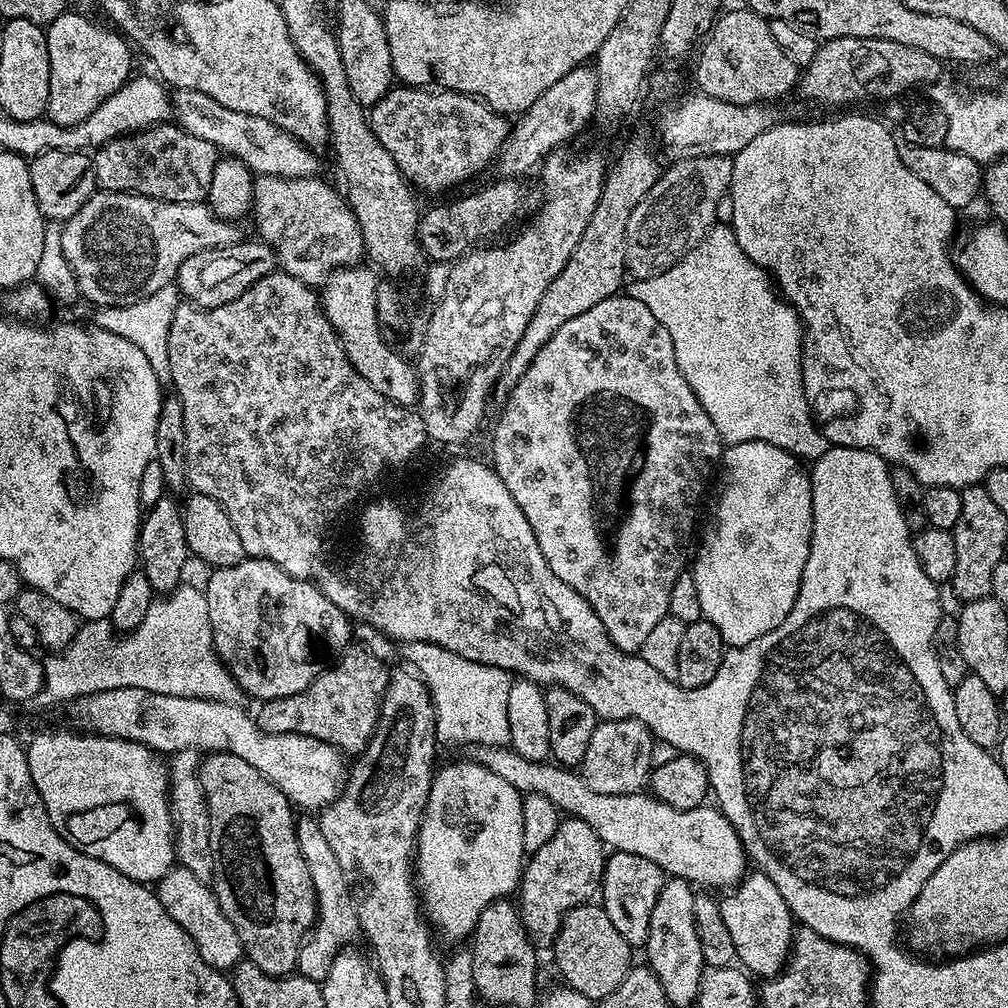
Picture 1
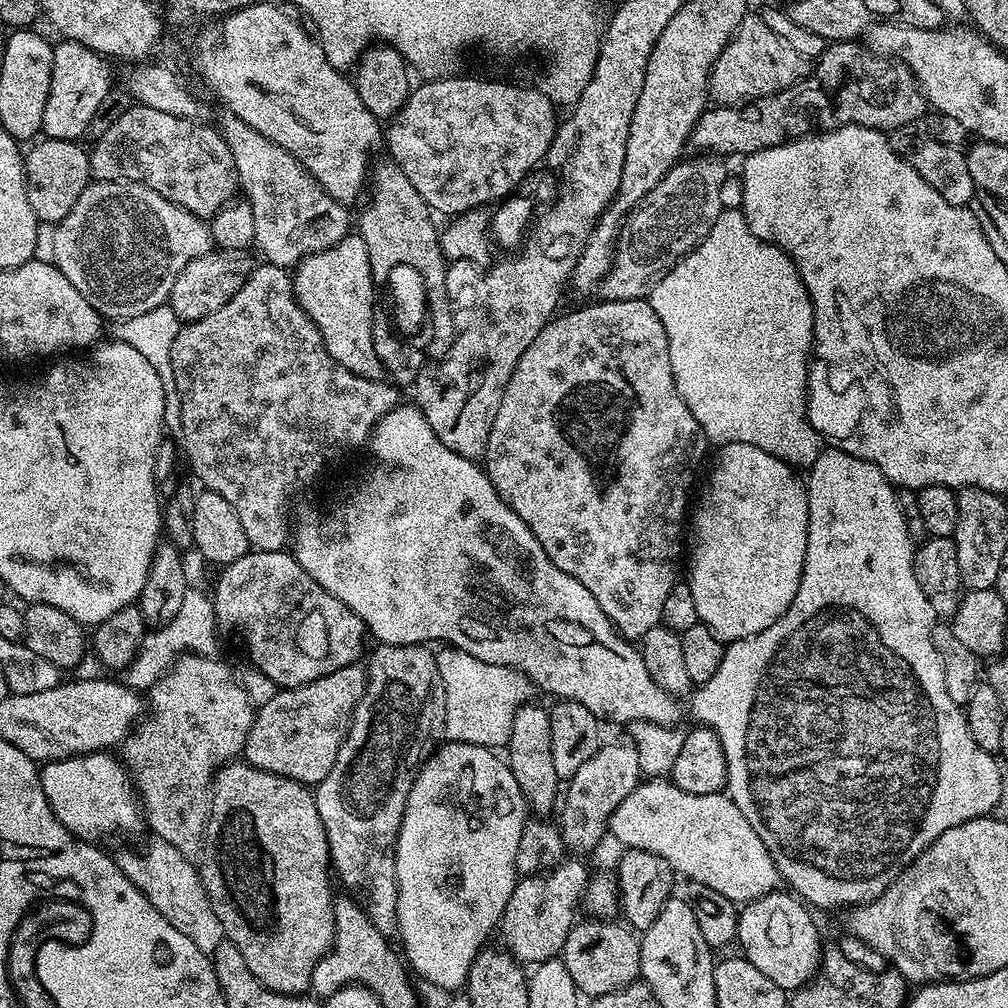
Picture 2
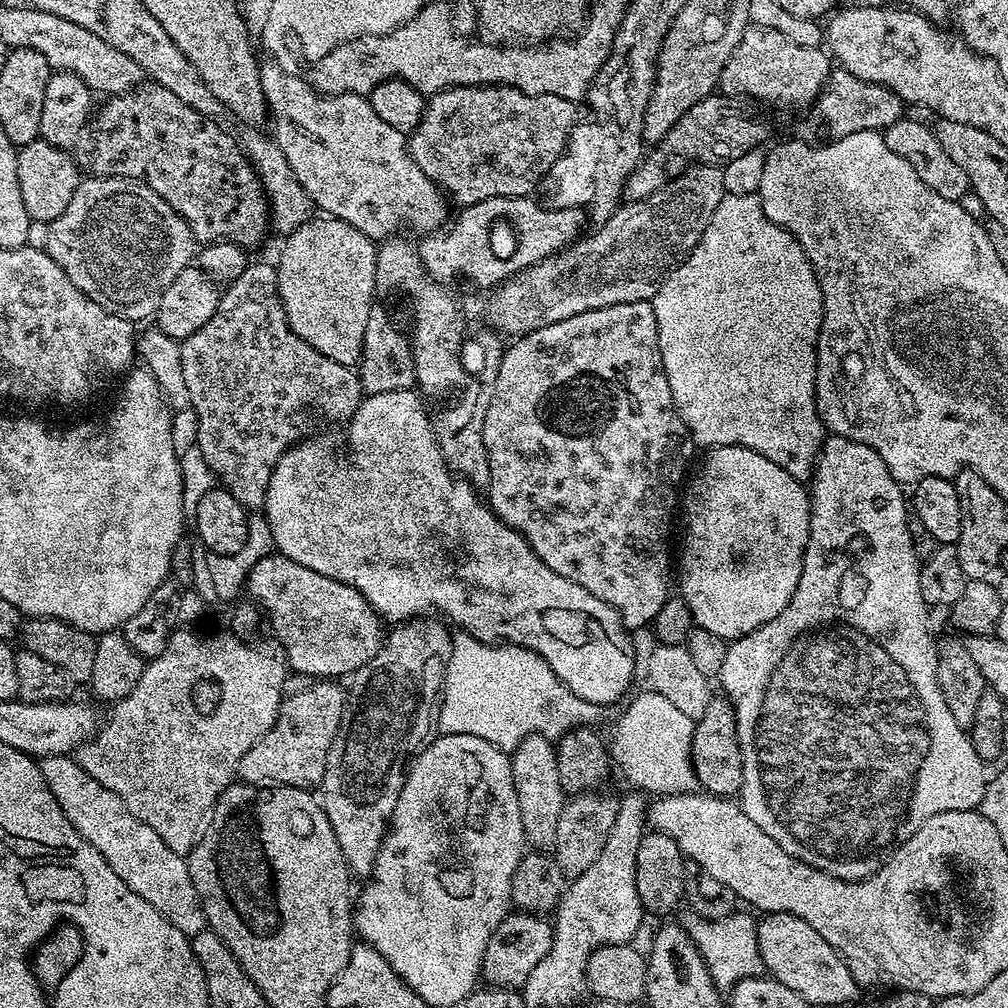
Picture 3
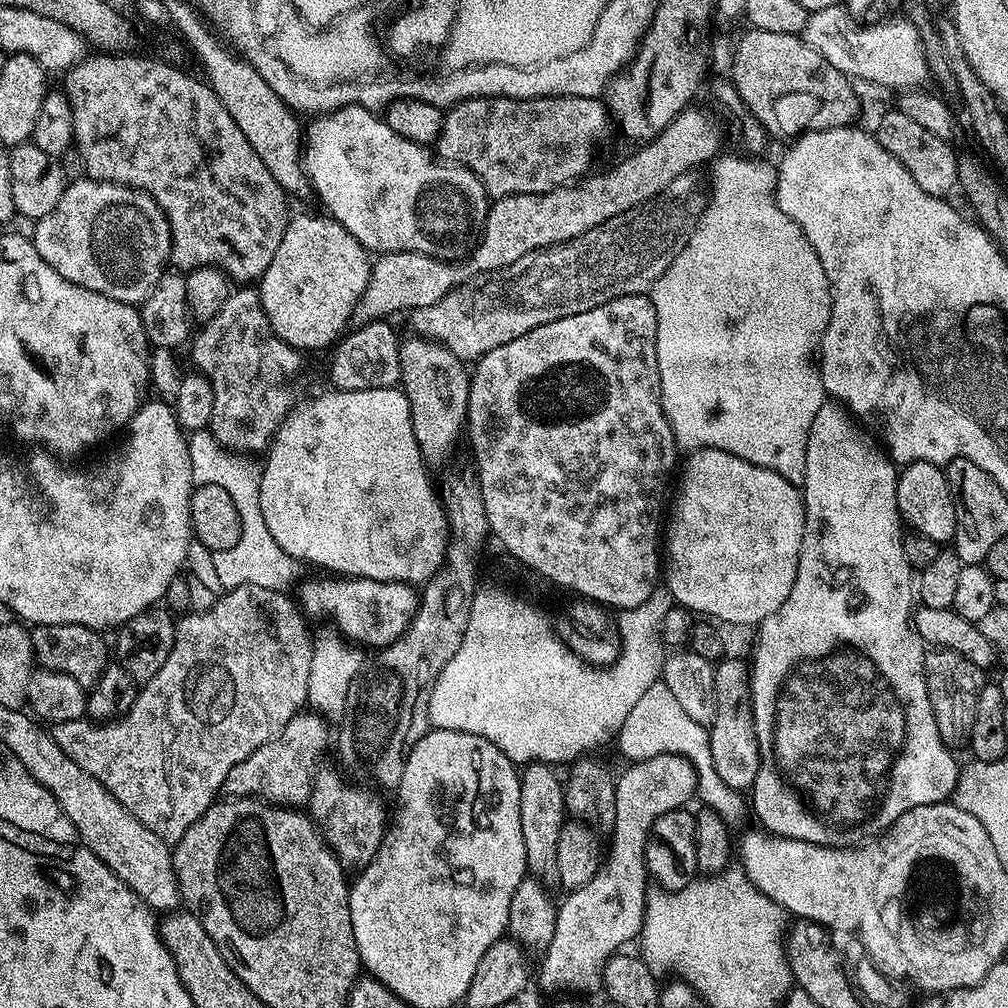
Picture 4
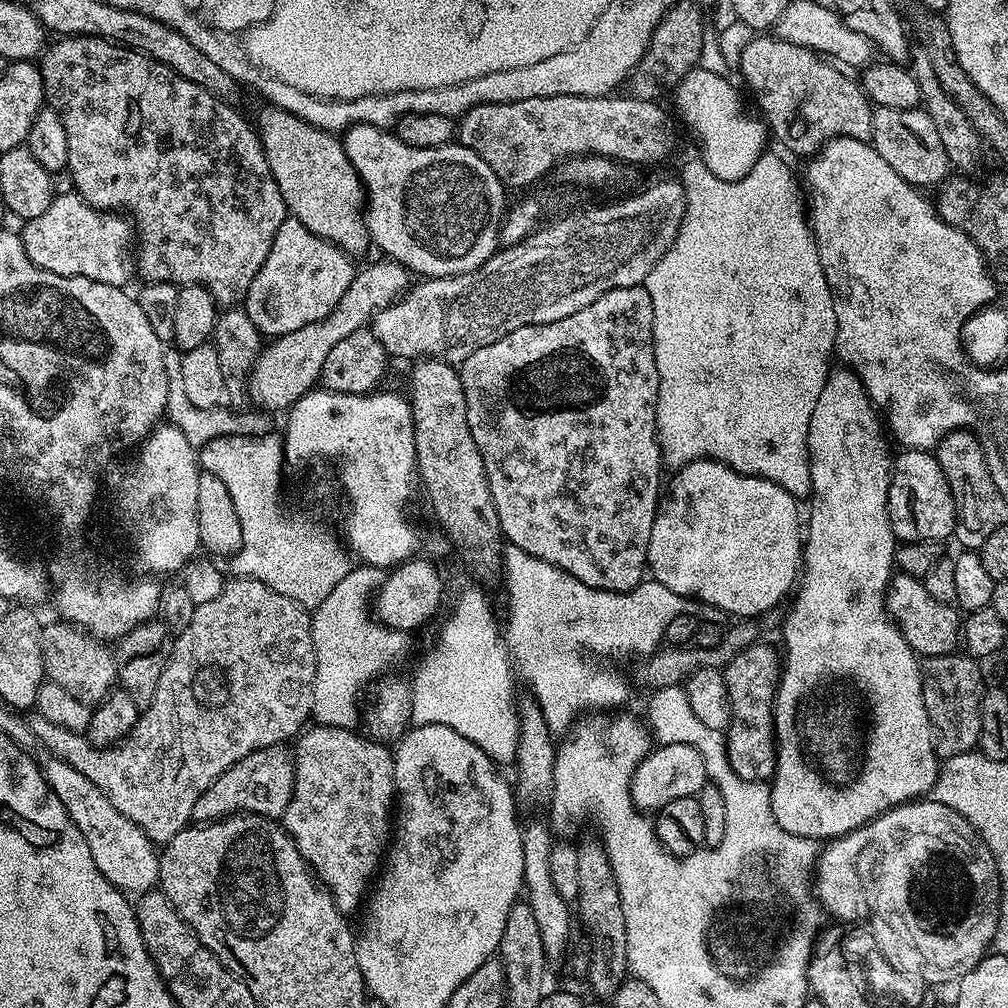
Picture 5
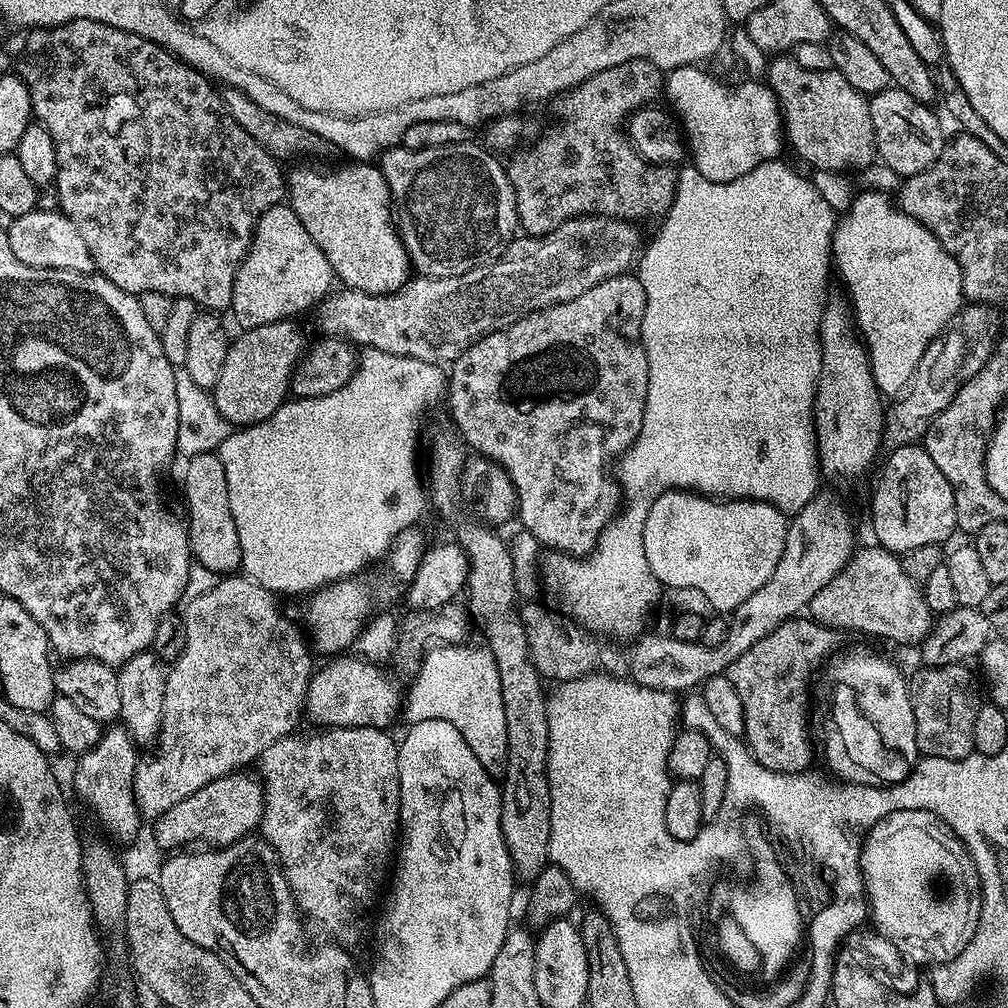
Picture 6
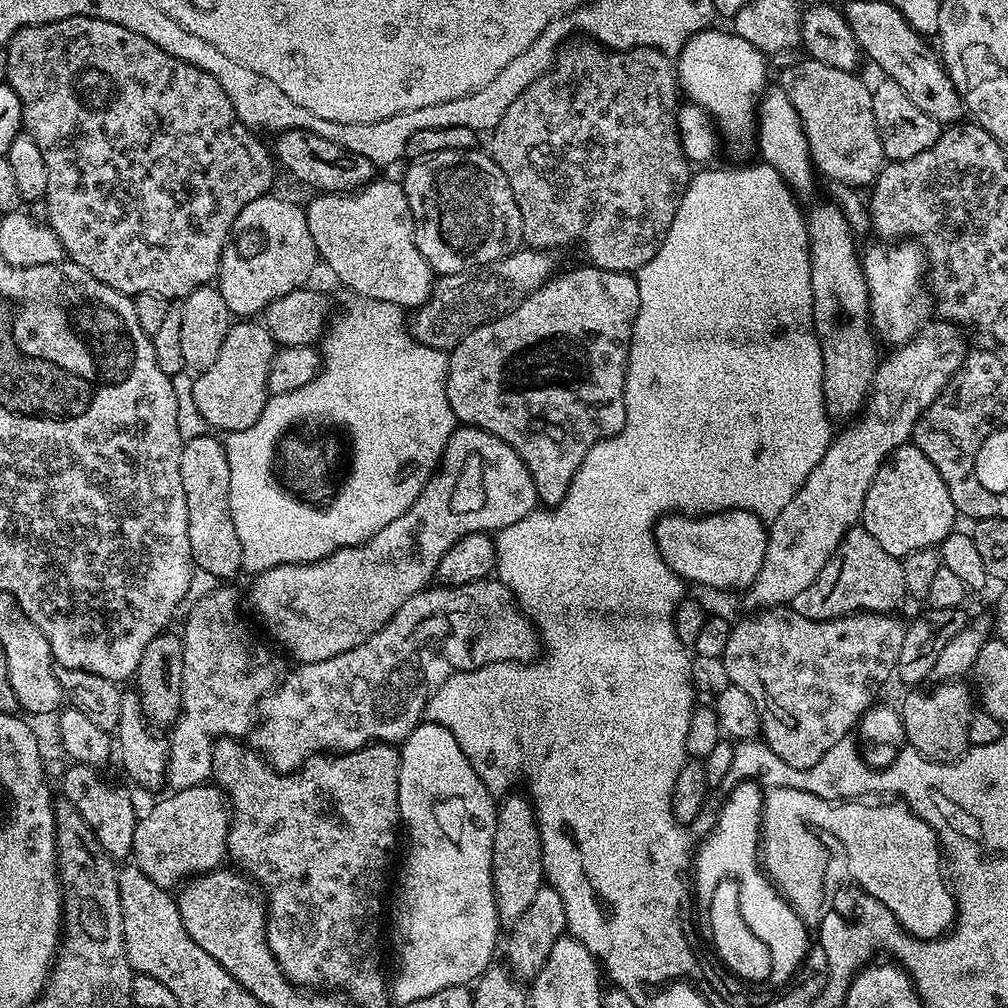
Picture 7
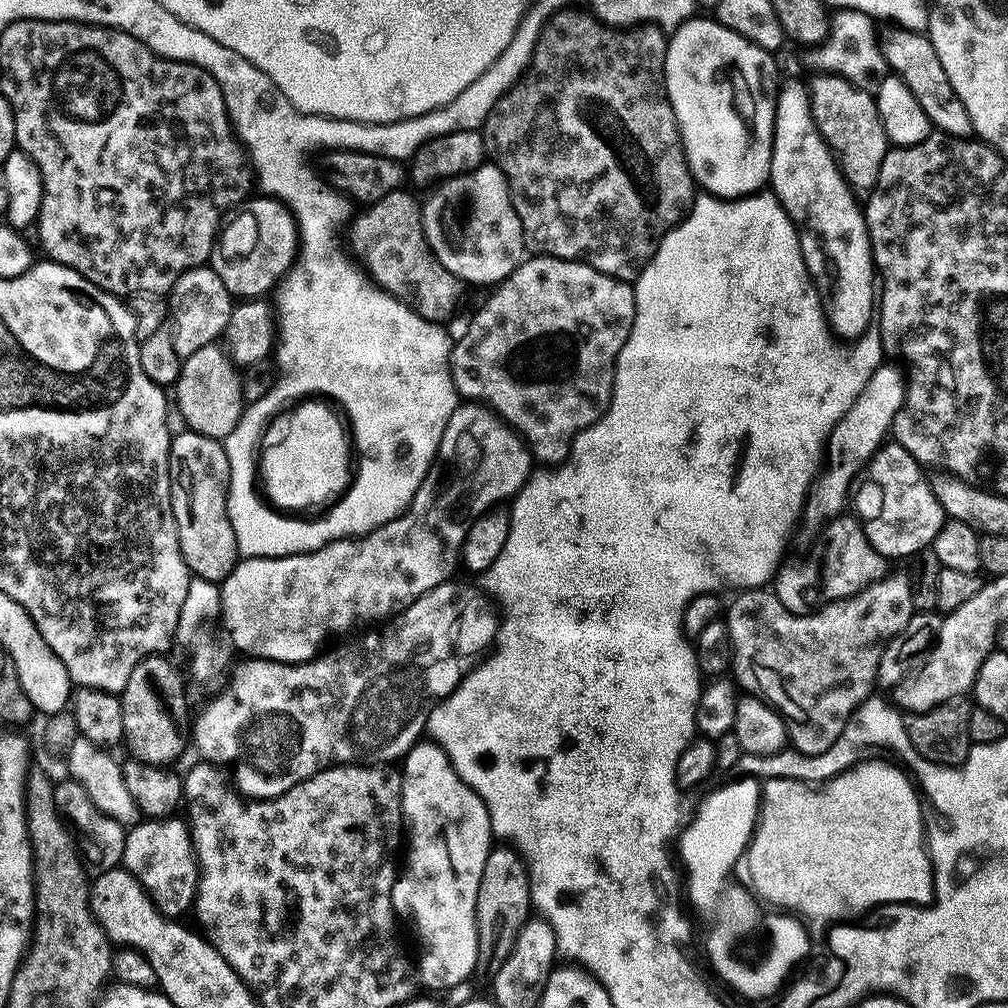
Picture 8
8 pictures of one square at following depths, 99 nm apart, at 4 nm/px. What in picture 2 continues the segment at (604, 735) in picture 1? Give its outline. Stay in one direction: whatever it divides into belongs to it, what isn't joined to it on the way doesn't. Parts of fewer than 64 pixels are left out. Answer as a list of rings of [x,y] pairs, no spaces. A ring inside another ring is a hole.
[[[631,739],[616,740],[613,744],[607,742],[601,743],[596,753],[588,758],[578,772],[567,781],[566,791],[562,796],[562,807],[559,809],[560,820],[558,819],[558,827],[560,835],[564,837],[565,849],[574,851],[576,854],[584,854],[580,852],[588,852],[596,843],[599,842],[610,828],[610,821],[614,810],[618,810],[618,806],[632,793],[632,791],[642,782],[642,773],[639,768],[638,750]]]

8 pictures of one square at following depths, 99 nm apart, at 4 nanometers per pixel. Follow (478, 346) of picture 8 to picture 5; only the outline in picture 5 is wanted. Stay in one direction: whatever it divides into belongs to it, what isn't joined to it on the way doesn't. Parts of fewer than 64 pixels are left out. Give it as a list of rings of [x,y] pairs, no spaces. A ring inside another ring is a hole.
[[[626,286],[610,290],[602,294],[602,298],[594,298],[590,306],[582,306],[582,310],[570,314],[570,318],[522,326],[506,334],[506,338],[498,338],[498,342],[490,342],[490,346],[482,346],[482,350],[474,350],[474,354],[470,354],[470,358],[466,358],[458,368],[462,390],[466,394],[466,422],[470,426],[474,446],[478,446],[478,454],[482,456],[490,498],[500,523],[501,537],[507,543],[526,550],[526,554],[542,562],[550,562],[555,568],[578,578],[578,582],[607,592],[633,592],[640,581],[645,579],[650,530],[654,526],[656,509],[662,499],[662,457],[656,430],[656,403],[660,383],[652,345],[653,322],[654,310],[647,287]]]

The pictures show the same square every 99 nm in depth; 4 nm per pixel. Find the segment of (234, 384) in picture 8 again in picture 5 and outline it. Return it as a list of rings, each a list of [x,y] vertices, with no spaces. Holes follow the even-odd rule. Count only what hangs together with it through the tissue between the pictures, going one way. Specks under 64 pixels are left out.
[[[380,258],[377,264],[368,264],[364,269],[353,275],[350,286],[346,286],[346,294],[326,318],[318,322],[310,322],[310,326],[302,326],[302,330],[294,330],[291,334],[269,339],[261,347],[260,354],[252,364],[248,374],[247,399],[257,409],[269,414],[283,413],[291,408],[298,398],[313,391],[317,387],[322,366],[334,345],[347,338],[350,334],[363,329],[376,313],[393,304],[397,298],[404,295],[410,287],[410,273],[397,260]]]

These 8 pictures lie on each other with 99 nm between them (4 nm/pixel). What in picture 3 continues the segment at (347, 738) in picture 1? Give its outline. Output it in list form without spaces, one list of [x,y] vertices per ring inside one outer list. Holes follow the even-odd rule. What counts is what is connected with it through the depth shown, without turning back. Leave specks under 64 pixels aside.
[[[314,682],[310,688],[304,688],[287,697],[281,703],[280,713],[274,722],[272,729],[267,732],[246,754],[242,754],[242,762],[238,762],[236,776],[243,783],[255,784],[258,788],[307,788],[315,789],[324,779],[326,770],[326,758],[330,754],[330,746],[340,729],[340,723],[344,721],[344,706],[346,692],[336,682]]]

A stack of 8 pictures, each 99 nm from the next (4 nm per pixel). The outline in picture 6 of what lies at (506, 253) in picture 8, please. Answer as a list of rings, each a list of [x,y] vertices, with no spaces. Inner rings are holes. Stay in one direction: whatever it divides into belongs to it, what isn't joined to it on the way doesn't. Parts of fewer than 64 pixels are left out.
[[[472,143],[447,144],[426,150],[397,146],[379,157],[378,167],[384,173],[392,192],[392,203],[398,209],[400,241],[408,251],[411,267],[421,276],[462,274],[493,259],[517,235],[516,189],[508,181],[505,165],[499,164],[496,161],[499,159],[487,147]]]

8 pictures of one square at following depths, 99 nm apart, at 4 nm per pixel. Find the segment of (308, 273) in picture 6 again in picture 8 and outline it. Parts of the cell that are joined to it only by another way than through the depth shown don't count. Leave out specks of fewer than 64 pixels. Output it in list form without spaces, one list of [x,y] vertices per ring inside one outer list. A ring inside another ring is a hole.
[[[263,194],[257,197],[231,209],[212,245],[210,267],[222,278],[222,286],[236,298],[267,297],[291,268],[300,243],[296,219],[284,201]]]

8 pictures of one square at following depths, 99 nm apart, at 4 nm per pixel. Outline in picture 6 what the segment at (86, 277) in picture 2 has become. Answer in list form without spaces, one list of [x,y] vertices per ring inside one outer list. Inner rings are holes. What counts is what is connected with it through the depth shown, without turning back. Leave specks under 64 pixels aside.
[[[37,206],[30,214],[15,217],[6,231],[10,250],[14,250],[14,258],[18,258],[18,262],[26,266],[71,272],[93,271],[92,255],[90,250],[86,250],[86,242],[82,240],[82,234],[78,234],[78,226],[74,226],[74,222],[70,222],[70,218],[59,210],[51,212],[44,206]]]

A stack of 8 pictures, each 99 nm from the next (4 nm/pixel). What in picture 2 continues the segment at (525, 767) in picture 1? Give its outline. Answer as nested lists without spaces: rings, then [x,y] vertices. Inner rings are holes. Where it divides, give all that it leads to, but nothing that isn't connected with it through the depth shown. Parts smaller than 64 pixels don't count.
[[[645,779],[620,803],[618,810],[614,810],[610,836],[624,848],[650,850],[650,854],[666,858],[673,872],[681,877],[689,876],[687,879],[691,883],[702,883],[740,906],[777,891],[782,884],[780,871],[774,866],[774,858],[770,858],[762,838],[754,834],[754,826],[746,822],[746,814],[742,814],[742,810],[738,810],[724,792],[690,794],[672,783],[671,779]]]

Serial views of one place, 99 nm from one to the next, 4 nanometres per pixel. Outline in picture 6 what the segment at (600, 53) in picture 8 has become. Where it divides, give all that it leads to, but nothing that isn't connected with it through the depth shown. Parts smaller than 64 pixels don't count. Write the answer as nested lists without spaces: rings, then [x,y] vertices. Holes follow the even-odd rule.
[[[631,60],[622,62],[622,66],[610,66],[610,70],[602,70],[555,97],[561,124],[554,125],[533,148],[517,151],[506,164],[508,181],[516,189],[516,219],[527,235],[545,236],[576,216],[616,216],[641,222],[647,216],[660,218],[667,213],[676,197],[677,169],[644,160],[622,131],[631,113],[651,105],[655,101],[652,99],[661,95],[665,79],[665,73],[654,62]]]

